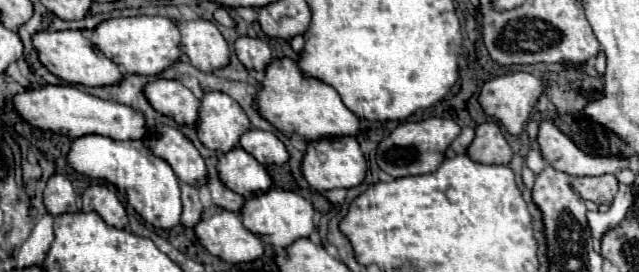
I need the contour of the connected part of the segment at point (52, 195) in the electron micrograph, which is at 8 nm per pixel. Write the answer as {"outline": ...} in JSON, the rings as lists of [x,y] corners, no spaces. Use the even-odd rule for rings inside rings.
{"outline":[[[55,174],[49,178],[45,194],[43,194],[45,208],[51,216],[59,216],[65,212],[79,212],[77,210],[77,196],[67,176]]]}

